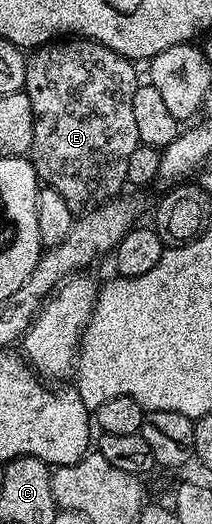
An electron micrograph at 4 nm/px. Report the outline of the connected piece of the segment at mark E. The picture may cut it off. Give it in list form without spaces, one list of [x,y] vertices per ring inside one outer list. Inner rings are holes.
[[[76,36],[70,37],[68,40],[54,40],[46,45],[38,46],[28,55],[25,63],[25,85],[23,89],[31,102],[33,139],[31,140],[31,148],[27,157],[32,162],[38,179],[48,189],[59,192],[59,196],[63,196],[63,200],[67,200],[67,204],[74,212],[90,211],[109,199],[118,197],[122,193],[121,186],[124,187],[126,185],[127,160],[131,160],[131,152],[135,152],[135,148],[141,145],[139,128],[135,128],[135,116],[131,112],[131,100],[135,100],[135,92],[139,85],[137,70],[133,66],[136,65],[130,59],[124,58],[119,52],[115,52],[98,42],[93,42],[90,38],[79,38]]]

